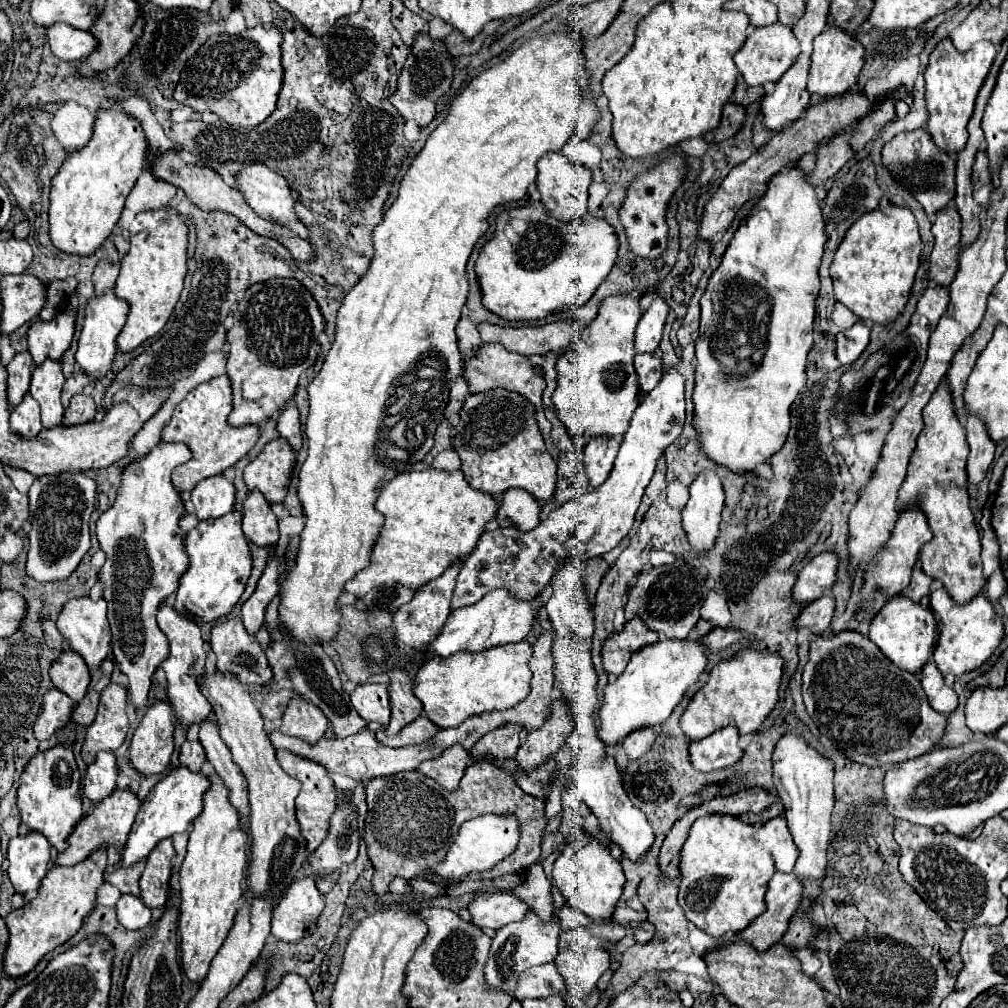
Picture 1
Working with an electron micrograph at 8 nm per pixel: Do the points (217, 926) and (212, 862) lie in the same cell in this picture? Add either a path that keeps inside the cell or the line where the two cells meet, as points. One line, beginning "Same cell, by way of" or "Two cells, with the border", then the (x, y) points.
Same cell, by way of (215, 893)

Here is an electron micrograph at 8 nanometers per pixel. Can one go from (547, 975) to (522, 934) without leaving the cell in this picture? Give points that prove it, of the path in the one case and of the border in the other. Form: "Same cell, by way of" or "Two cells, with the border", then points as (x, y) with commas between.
Two cells, with the border (512, 994), (516, 991), (519, 975), (525, 969), (554, 962)

